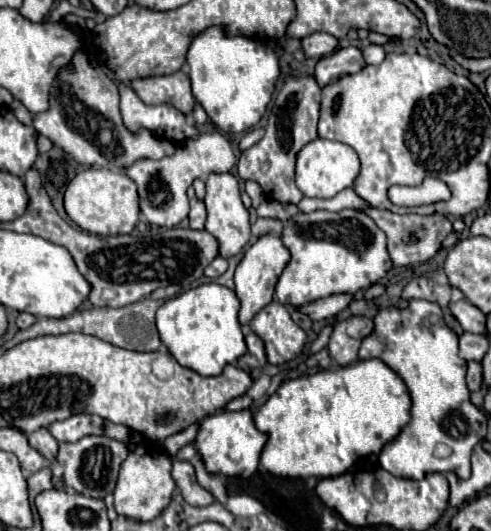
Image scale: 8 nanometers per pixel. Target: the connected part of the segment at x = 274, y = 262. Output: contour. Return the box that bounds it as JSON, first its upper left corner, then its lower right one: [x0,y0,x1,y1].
[235,236,289,326]

